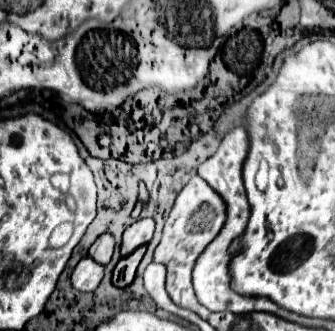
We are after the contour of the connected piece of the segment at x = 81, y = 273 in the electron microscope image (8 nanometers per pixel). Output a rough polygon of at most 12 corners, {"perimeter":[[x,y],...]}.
{"perimeter":[[85,256],[71,274],[75,290],[93,292],[103,266]]}

